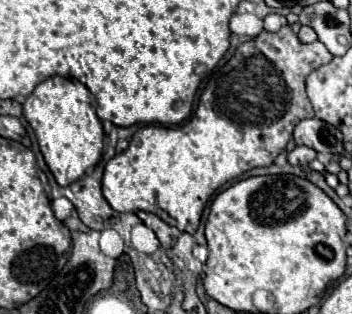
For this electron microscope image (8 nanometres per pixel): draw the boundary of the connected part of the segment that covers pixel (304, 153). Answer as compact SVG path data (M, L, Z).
M296 146L290 154L288 154L288 162L290 164L298 164L298 166L306 166L308 162L312 162L318 154L314 150L310 150L308 146Z

